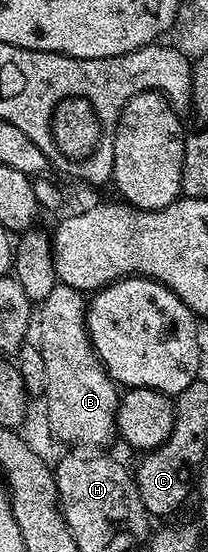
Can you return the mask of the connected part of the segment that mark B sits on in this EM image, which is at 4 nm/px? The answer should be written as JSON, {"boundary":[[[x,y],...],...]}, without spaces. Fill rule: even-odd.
{"boundary":[[[58,283],[37,313],[37,344],[45,359],[47,425],[67,447],[107,447],[103,445],[117,437],[115,415],[121,393],[91,345],[83,297],[73,286]]]}

